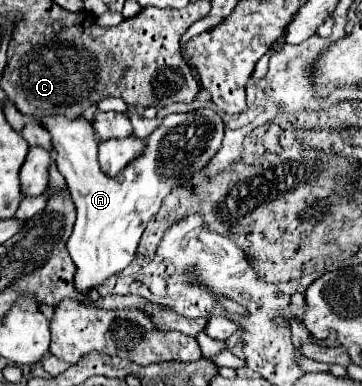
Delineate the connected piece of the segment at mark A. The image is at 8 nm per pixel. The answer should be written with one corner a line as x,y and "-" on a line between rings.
213,109
167,115
163,125
149,135
145,153
127,165
119,177
107,177
97,163
95,131
89,121
55,115
39,123
53,137
53,149
57,153
55,163
77,207
77,221
66,248
77,267
76,288
85,295
107,277
121,273
133,261
139,239
161,201
175,187
187,185
219,151
223,141
223,119

